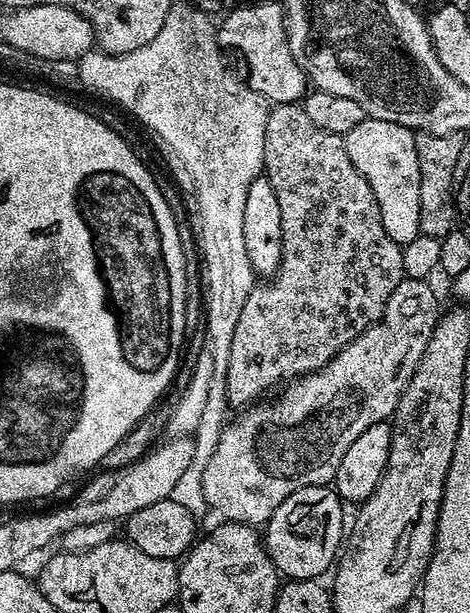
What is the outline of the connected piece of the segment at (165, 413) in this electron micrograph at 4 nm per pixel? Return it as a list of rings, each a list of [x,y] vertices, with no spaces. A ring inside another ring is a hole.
[[[174,184],[160,185],[161,196],[165,196],[165,204],[169,204],[169,212],[173,212],[173,220],[177,224],[177,236],[181,240],[181,252],[185,256],[185,332],[181,332],[181,348],[177,368],[173,372],[173,380],[165,388],[161,404],[153,410],[153,418],[159,424],[166,424],[171,413],[177,408],[177,400],[189,388],[189,380],[193,380],[193,368],[197,368],[197,360],[205,352],[205,295],[203,293],[203,276],[201,273],[201,255],[197,245],[197,230],[194,225],[187,223],[187,206],[184,195],[179,193],[178,186]]]

